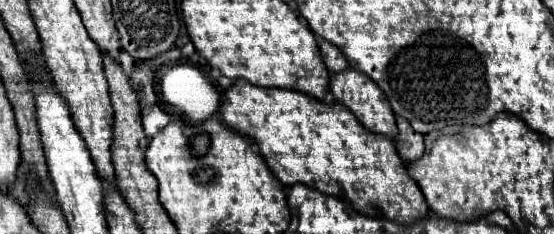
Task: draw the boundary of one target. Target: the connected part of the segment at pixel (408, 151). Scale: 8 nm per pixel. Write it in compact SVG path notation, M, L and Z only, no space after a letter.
M397 118L397 128L399 128L399 136L395 138L395 146L399 156L403 158L403 162L413 162L419 160L421 154L425 152L425 144L423 144L423 136L417 134L411 124L403 118Z

